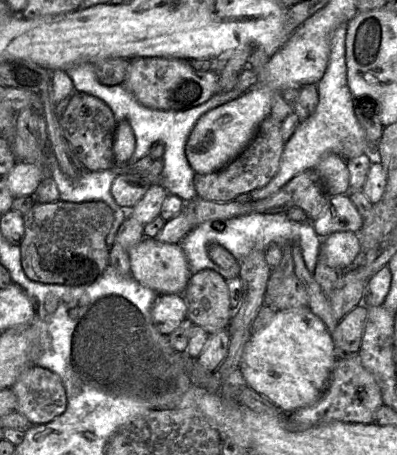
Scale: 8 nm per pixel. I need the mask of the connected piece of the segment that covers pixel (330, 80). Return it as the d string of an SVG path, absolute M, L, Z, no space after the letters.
M347 24L339 25L331 37L330 55L326 71L316 84L318 104L314 112L300 122L285 143L276 175L263 187L250 192L252 200L263 200L278 192L299 173L316 168L321 158L330 152L342 156L346 161L368 154L374 161L375 148L368 142L353 108L353 97L347 86L345 62L345 35Z

